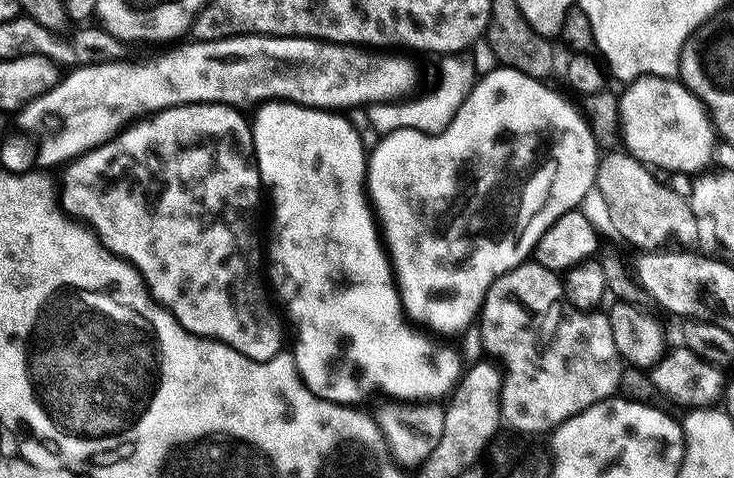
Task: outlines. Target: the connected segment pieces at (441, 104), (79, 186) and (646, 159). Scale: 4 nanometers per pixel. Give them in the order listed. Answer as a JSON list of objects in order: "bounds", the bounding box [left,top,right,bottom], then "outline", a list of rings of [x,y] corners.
[{"bounds":[367,54,478,136],"outline":[[[448,54],[441,60],[444,61],[440,64],[440,85],[433,92],[418,100],[416,100],[417,98],[405,98],[399,102],[367,105],[368,124],[376,131],[376,134],[409,128],[436,136],[442,130],[446,130],[446,126],[450,126],[454,114],[458,114],[462,102],[470,94],[473,84],[476,83],[478,73],[471,59],[465,58],[463,55]]]},{"bounds":[62,104,286,360],"outline":[[[183,104],[161,112],[153,112],[151,116],[129,124],[113,140],[106,141],[99,148],[91,148],[90,151],[82,153],[63,169],[65,172],[64,188],[62,184],[62,204],[69,213],[77,214],[83,223],[89,225],[116,256],[122,257],[140,271],[140,277],[148,285],[153,298],[182,327],[196,336],[209,336],[211,340],[220,340],[224,344],[229,344],[231,348],[246,354],[246,358],[251,360],[269,360],[277,356],[285,347],[284,328],[286,332],[286,324],[277,305],[275,303],[272,305],[268,301],[269,289],[262,275],[262,236],[260,240],[259,234],[256,233],[256,215],[260,212],[262,185],[260,171],[256,169],[256,154],[252,151],[252,125],[249,117],[244,116],[247,115],[241,109],[231,108],[228,104]]]},{"bounds":[618,76,718,174],"outline":[[[638,76],[625,88],[628,89],[624,93],[621,91],[618,96],[620,104],[620,128],[618,136],[629,156],[640,161],[641,164],[647,166],[649,169],[660,170],[656,168],[665,168],[668,172],[692,172],[691,174],[699,174],[711,165],[708,163],[712,160],[712,147],[718,144],[718,137],[712,127],[711,121],[708,119],[707,112],[704,110],[704,105],[701,104],[700,100],[697,99],[685,84],[680,83],[679,79],[671,76]]]}]

